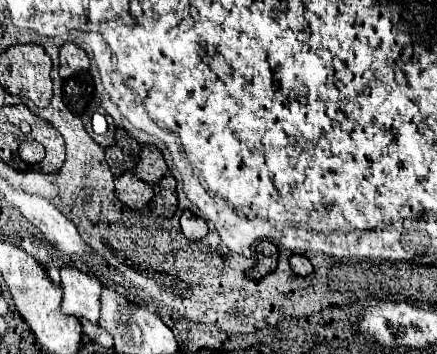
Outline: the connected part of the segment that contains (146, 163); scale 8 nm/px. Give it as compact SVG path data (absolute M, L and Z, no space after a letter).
M144 145L142 153L140 153L140 161L134 167L134 173L142 181L154 185L166 175L166 171L168 171L168 165L166 165L160 149L156 149L154 145Z

